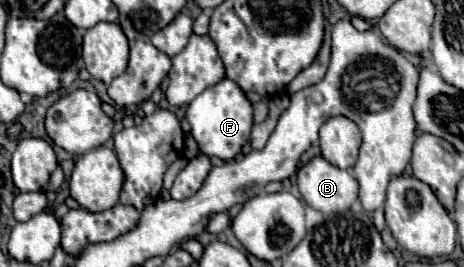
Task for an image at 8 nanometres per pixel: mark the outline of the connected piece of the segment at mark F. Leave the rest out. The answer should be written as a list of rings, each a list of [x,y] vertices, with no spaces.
[[[222,79],[218,85],[204,89],[194,101],[190,101],[186,109],[186,119],[200,151],[208,157],[218,157],[222,161],[230,161],[240,153],[242,145],[250,139],[250,129],[254,123],[252,103],[244,97],[242,89],[230,79]]]

